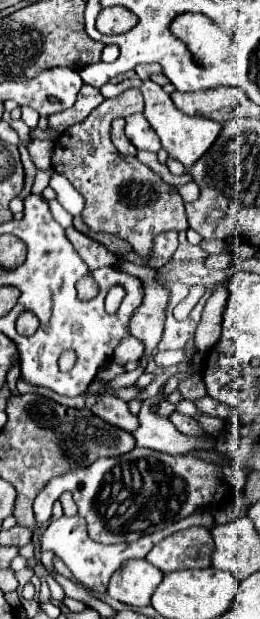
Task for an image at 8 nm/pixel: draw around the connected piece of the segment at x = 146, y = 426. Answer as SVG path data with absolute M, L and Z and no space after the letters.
M145 401L139 413L141 427L133 433L137 447L147 447L165 453L189 453L191 449L211 449L213 441L201 437L189 437L175 429L169 419L151 413L151 403Z

